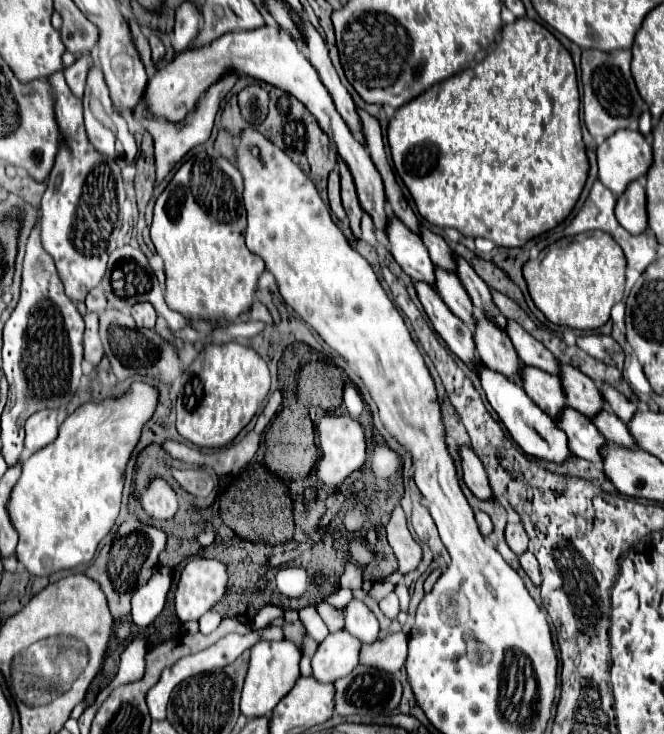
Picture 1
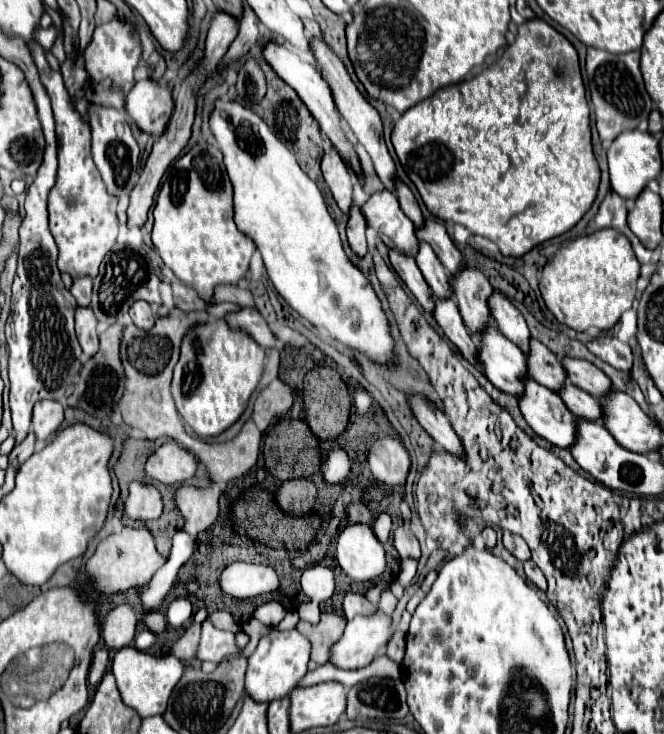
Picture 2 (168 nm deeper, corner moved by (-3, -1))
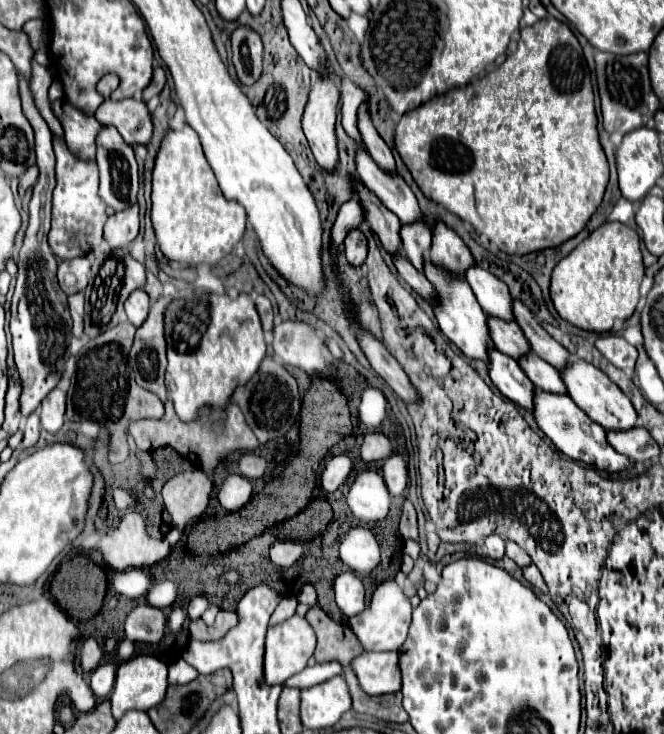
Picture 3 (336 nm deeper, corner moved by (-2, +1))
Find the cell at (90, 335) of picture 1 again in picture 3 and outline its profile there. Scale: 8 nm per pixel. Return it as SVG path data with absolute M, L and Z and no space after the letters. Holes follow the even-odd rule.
M83 291L68 296L68 308L70 308L72 322L74 322L74 336L76 338L84 335L84 306L85 296Z

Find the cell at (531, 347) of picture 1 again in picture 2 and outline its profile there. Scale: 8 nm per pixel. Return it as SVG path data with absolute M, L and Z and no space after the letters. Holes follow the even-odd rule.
M493 292L489 300L491 300L491 314L495 326L501 330L505 338L509 338L515 346L519 346L523 354L529 354L531 334L521 312L501 292Z

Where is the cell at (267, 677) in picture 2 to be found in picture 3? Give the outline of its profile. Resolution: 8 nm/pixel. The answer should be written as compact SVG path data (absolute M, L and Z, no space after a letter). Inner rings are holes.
M294 614L292 618L284 620L282 624L270 626L268 634L266 634L266 654L264 654L266 682L268 684L282 684L290 676L304 670L308 658L314 654L314 646L316 646L316 634L304 616Z

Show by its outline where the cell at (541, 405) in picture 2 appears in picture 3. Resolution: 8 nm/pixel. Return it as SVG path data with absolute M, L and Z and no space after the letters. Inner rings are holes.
M494 346L488 348L488 376L502 396L520 404L526 410L532 410L532 396L534 396L532 382L524 376L524 372L520 372L516 360L502 354Z

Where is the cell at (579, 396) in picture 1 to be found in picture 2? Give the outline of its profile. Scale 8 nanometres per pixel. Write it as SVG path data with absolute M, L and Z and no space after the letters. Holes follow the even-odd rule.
M531 338L531 354L527 356L527 362L529 362L529 376L541 386L557 392L561 390L561 386L569 384L561 360L535 338Z

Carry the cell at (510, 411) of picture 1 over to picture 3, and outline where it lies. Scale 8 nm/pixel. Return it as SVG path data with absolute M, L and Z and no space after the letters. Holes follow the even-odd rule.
M392 254L394 266L398 270L398 274L422 296L422 298L434 298L434 288L428 284L428 280L424 280L424 276L408 262L408 258L404 254Z

